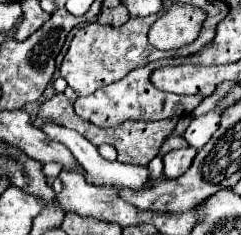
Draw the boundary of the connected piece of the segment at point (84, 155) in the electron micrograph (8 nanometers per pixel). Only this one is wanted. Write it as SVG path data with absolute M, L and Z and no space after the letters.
M45 123L41 131L57 143L63 143L73 155L77 155L77 161L87 171L87 181L95 185L119 185L129 189L141 189L147 187L147 171L139 165L125 165L119 161L105 161L97 147L89 143L83 135L79 135L73 129L67 129L59 123Z

